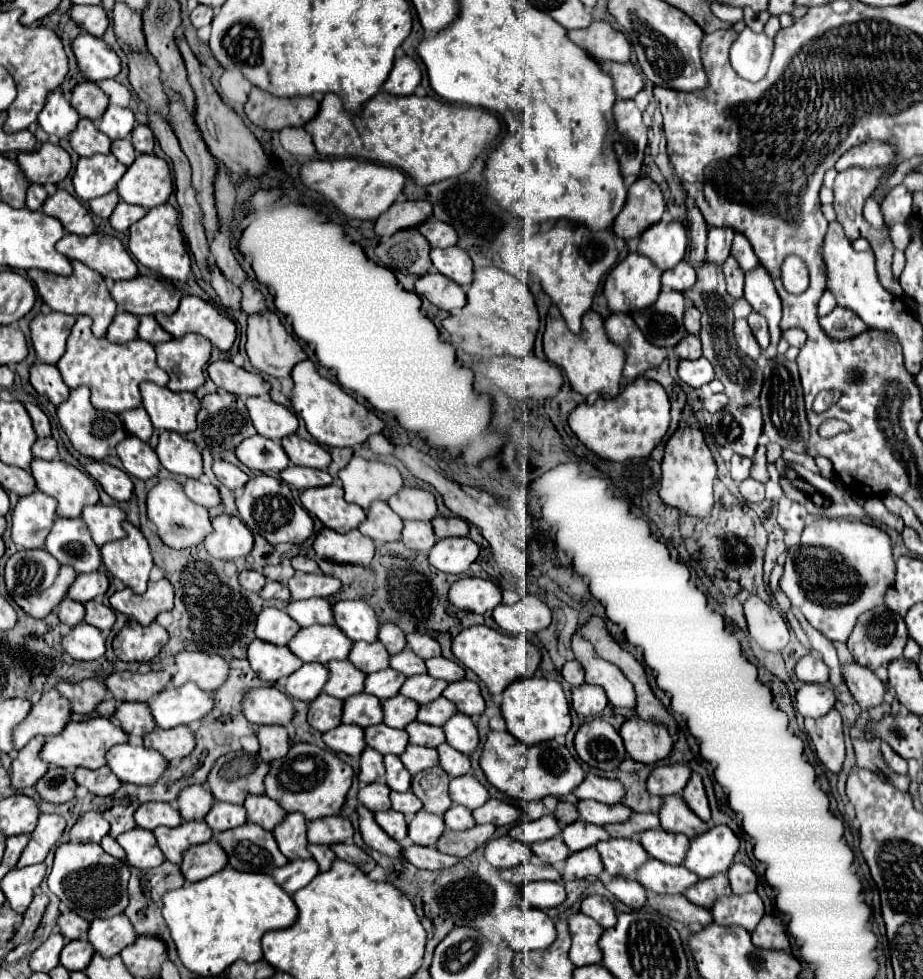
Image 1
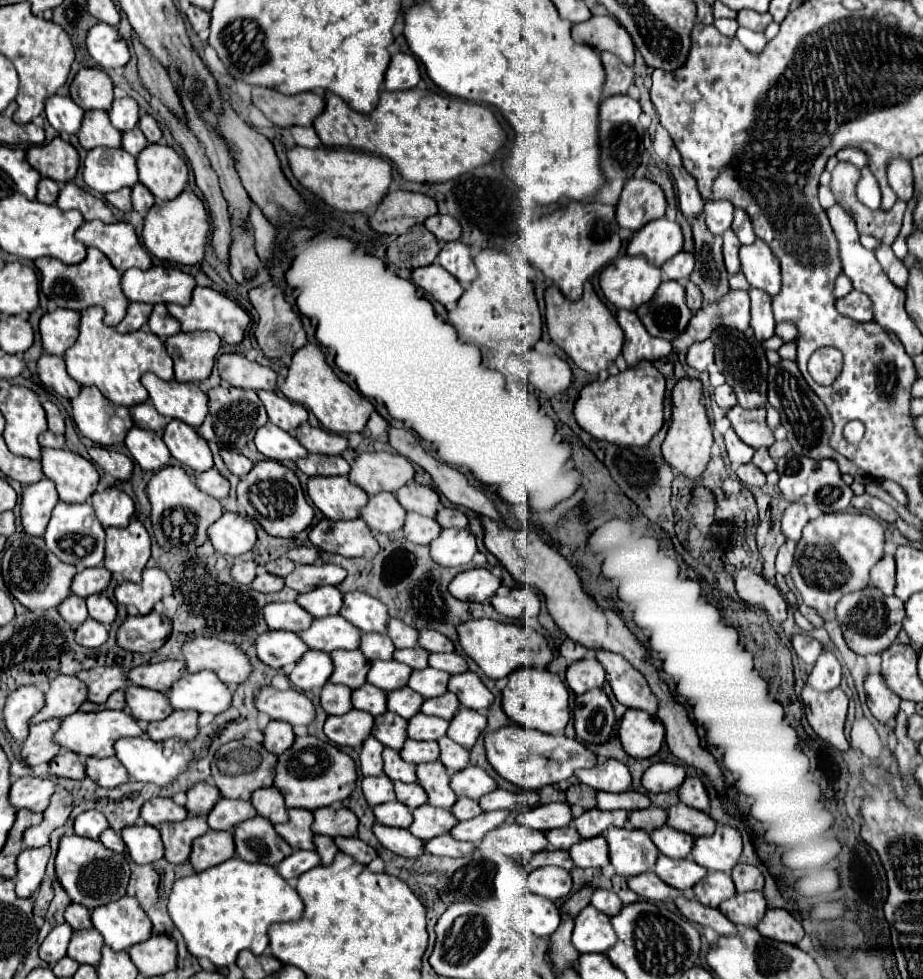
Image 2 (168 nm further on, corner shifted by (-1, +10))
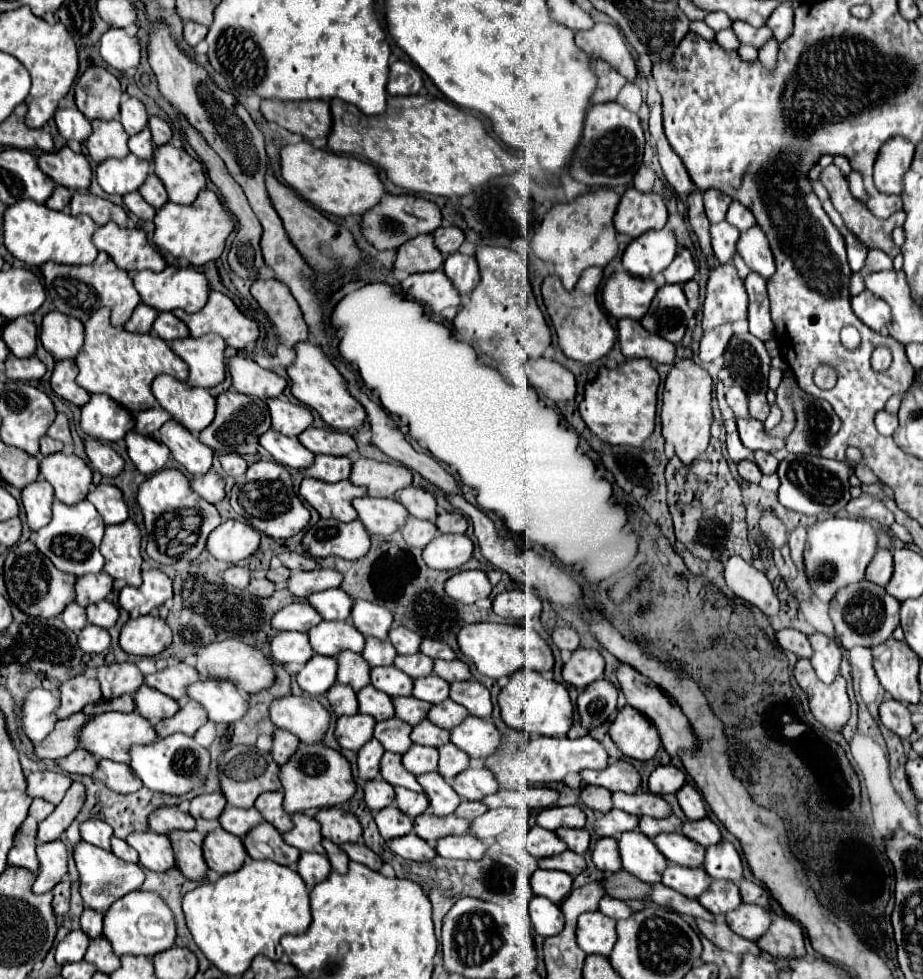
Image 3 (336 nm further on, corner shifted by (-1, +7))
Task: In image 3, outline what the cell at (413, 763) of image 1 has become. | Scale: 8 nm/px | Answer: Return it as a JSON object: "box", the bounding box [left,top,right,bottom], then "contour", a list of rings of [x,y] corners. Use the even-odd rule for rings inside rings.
{"box":[403,744,439,776],"contour":[[[411,744],[411,748],[403,754],[403,766],[415,776],[437,770],[437,760],[439,760],[437,748],[429,748],[421,744]]]}

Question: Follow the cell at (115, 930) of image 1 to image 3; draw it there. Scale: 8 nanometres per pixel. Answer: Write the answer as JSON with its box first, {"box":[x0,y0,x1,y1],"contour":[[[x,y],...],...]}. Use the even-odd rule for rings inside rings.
{"box":[103,890,175,956],"contour":[[[143,890],[129,892],[121,900],[113,902],[113,906],[103,914],[103,936],[111,942],[117,956],[153,956],[175,946],[173,914],[157,894]]]}

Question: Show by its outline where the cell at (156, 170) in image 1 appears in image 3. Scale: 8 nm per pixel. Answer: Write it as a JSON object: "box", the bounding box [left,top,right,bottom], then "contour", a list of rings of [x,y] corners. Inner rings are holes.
{"box":[153,144,205,204],"contour":[[[171,144],[155,146],[153,150],[153,174],[161,178],[169,202],[175,204],[191,204],[199,190],[205,188],[205,172],[203,164],[191,158],[183,148],[175,148]]]}

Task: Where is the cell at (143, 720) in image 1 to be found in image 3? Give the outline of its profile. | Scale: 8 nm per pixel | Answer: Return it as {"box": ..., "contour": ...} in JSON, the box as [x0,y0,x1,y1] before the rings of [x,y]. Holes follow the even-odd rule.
{"box":[133,684,179,724],"contour":[[[143,684],[133,694],[133,698],[135,698],[135,710],[143,718],[147,718],[151,724],[155,724],[155,722],[159,722],[163,718],[171,718],[179,710],[179,706],[177,706],[177,702],[173,698],[161,694],[159,690],[149,688],[147,684]]]}

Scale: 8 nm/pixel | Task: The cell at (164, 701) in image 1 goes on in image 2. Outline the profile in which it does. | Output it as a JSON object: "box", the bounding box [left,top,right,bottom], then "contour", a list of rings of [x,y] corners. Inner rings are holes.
{"box":[167,671,231,715],"contour":[[[213,671],[183,675],[167,693],[173,709],[195,709],[219,715],[231,707],[231,691]]]}

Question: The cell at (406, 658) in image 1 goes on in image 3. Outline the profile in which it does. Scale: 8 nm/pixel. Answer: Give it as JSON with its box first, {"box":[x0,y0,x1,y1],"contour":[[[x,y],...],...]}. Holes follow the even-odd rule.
{"box":[395,652,433,680],"contour":[[[417,652],[413,656],[397,656],[395,666],[399,670],[403,670],[405,674],[409,674],[413,680],[433,672],[433,660],[429,656],[425,656],[425,654],[421,654],[421,652]]]}

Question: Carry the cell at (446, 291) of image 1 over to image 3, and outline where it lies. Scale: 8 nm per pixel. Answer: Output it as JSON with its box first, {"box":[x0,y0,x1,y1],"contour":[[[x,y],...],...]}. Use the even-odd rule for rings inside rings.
{"box":[401,270,461,312],"contour":[[[443,270],[411,274],[401,282],[401,286],[417,302],[431,306],[431,310],[435,310],[435,312],[441,312],[447,306],[461,304],[461,294],[453,286],[453,282],[445,276]]]}

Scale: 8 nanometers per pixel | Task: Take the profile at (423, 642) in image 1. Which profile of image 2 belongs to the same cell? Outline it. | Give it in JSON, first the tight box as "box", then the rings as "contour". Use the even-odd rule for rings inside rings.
{"box":[419,631,453,653],"contour":[[[421,631],[419,645],[429,653],[451,653],[453,651],[453,643],[437,631]]]}

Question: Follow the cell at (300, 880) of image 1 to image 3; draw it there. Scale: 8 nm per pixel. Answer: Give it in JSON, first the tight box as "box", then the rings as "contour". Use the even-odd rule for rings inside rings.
{"box":[297,852,331,888],"contour":[[[301,852],[301,858],[297,862],[297,874],[301,874],[303,882],[309,888],[325,880],[329,872],[331,872],[331,864],[327,856],[317,854],[317,852]]]}

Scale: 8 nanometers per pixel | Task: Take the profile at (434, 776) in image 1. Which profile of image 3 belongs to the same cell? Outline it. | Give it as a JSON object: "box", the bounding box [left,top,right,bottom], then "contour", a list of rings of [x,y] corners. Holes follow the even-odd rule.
{"box":[417,772,461,816],"contour":[[[439,772],[421,774],[417,776],[417,782],[423,786],[423,792],[427,794],[435,816],[449,816],[461,804],[461,798]]]}

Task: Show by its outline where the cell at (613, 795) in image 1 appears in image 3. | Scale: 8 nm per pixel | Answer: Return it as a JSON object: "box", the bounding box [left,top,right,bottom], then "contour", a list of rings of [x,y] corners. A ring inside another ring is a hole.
{"box":[581,760,641,794],"contour":[[[611,760],[605,770],[583,770],[581,772],[583,782],[603,786],[609,792],[625,792],[633,794],[641,786],[639,772],[625,760]]]}

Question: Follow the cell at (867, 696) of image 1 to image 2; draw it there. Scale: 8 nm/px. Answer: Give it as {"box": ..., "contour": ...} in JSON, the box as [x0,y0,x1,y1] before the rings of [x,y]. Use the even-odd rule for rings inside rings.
{"box":[865,673,901,725],"contour":[[[869,673],[869,677],[865,679],[865,691],[867,691],[867,697],[871,699],[867,701],[867,705],[873,717],[885,725],[891,723],[899,711],[901,699],[885,687],[885,679],[881,679],[879,673]]]}

